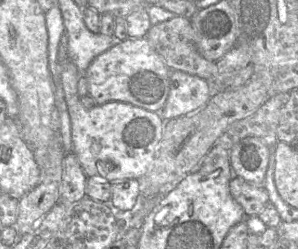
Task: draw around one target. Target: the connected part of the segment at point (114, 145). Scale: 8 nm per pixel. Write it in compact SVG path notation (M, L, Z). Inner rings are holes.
M71 61L62 66L61 83L71 122L72 152L89 178L115 182L142 179L149 171L159 149L164 120L159 112L110 101L86 109L80 102L77 83L80 74Z

